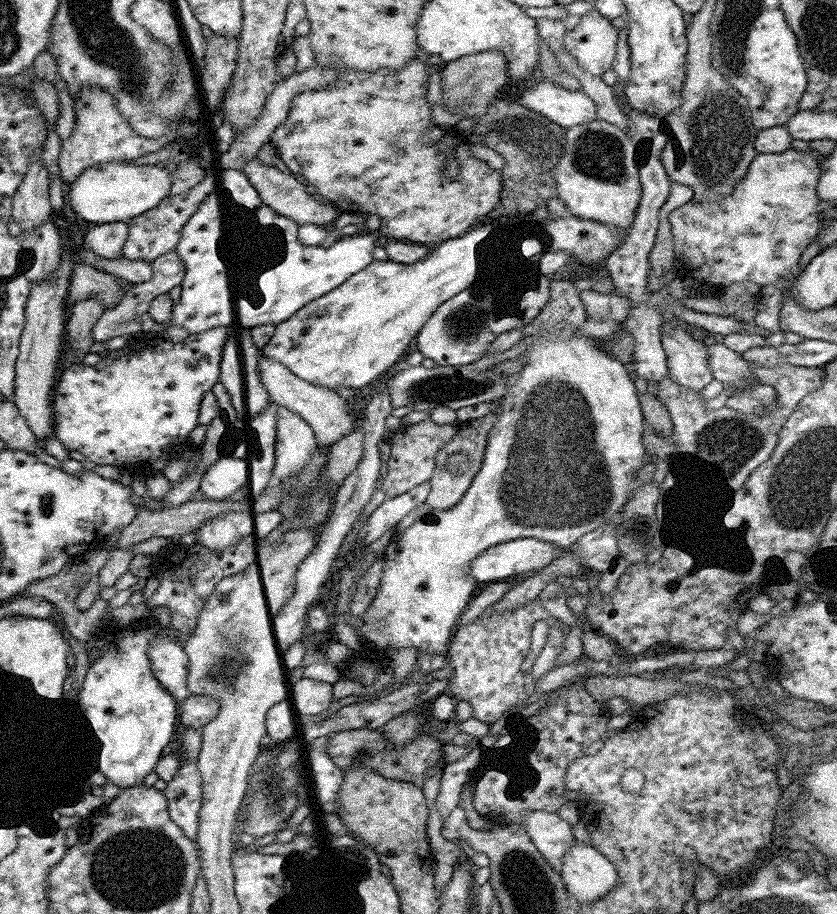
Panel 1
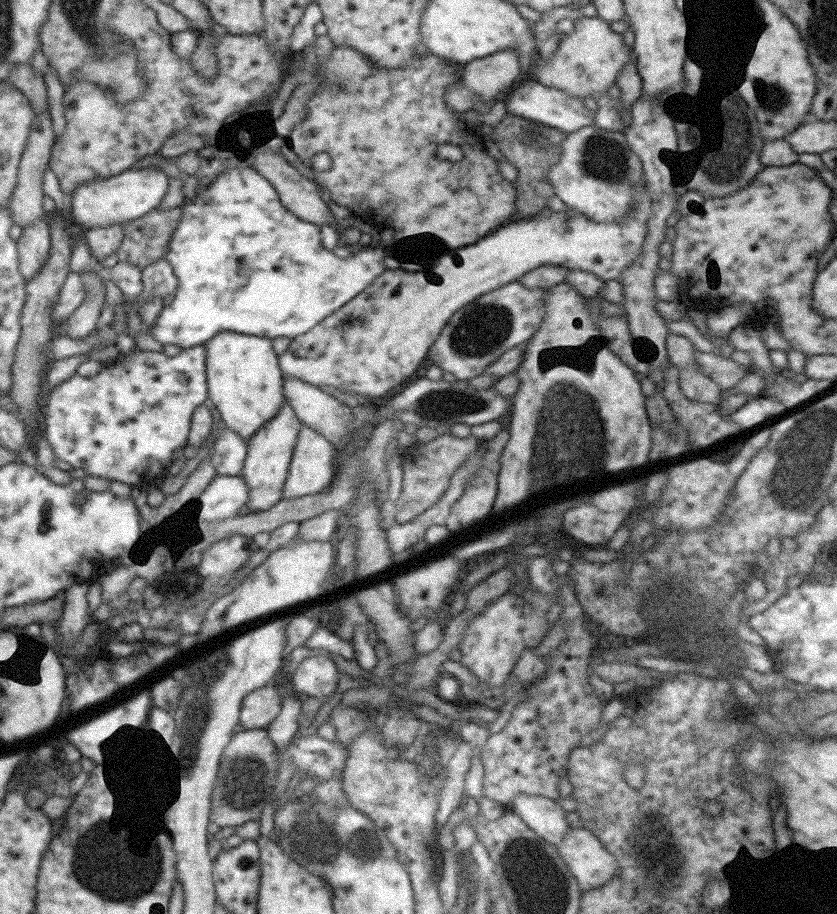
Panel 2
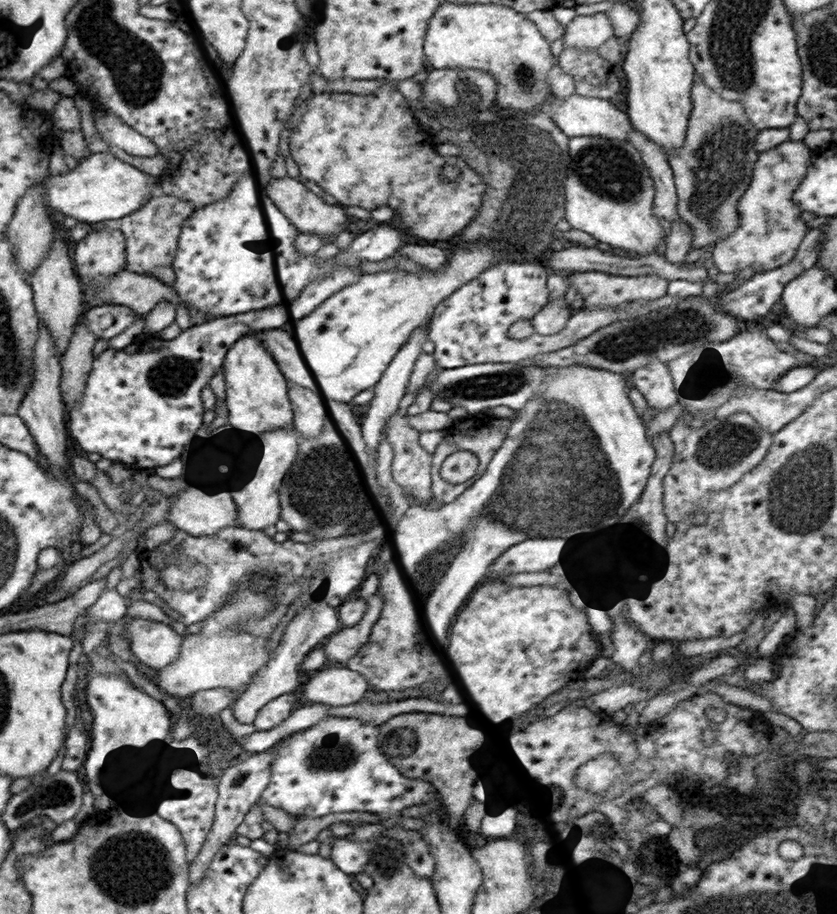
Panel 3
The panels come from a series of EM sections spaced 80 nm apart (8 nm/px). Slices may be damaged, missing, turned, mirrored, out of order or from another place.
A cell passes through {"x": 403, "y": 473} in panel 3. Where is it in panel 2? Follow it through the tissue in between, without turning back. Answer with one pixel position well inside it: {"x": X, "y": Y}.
{"x": 426, "y": 478}

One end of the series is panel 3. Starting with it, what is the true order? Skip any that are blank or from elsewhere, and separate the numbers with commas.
3, 1, 2

